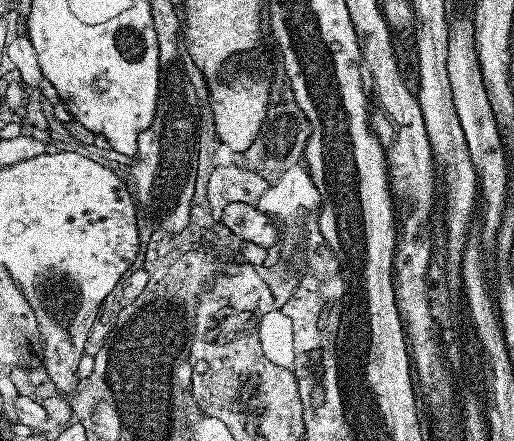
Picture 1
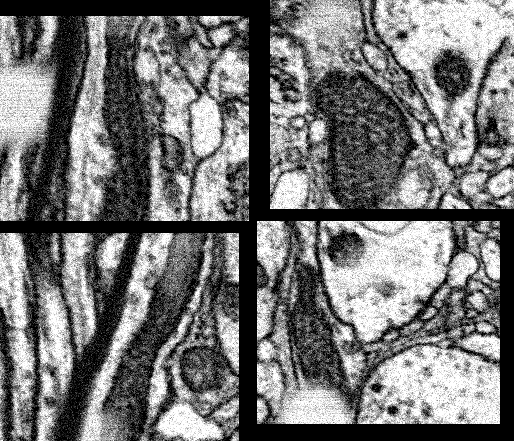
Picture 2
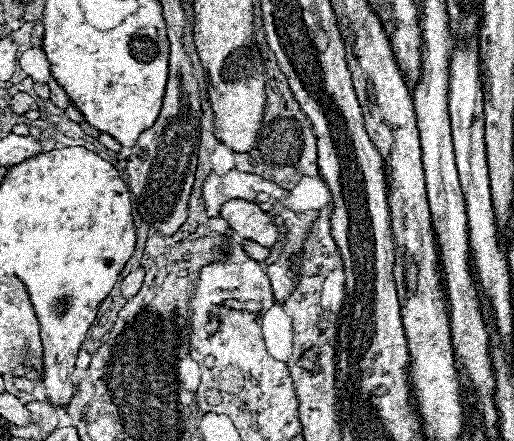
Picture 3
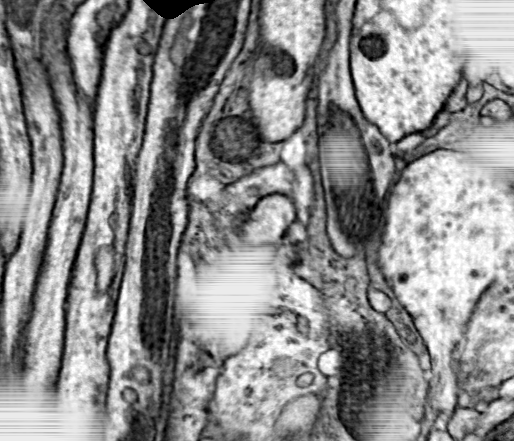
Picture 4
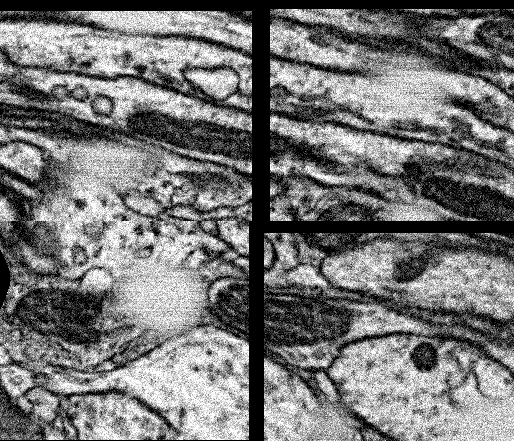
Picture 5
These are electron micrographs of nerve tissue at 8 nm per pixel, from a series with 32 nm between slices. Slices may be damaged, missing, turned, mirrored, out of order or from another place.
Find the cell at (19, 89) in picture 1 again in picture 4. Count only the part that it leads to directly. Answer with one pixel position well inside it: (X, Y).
(498, 109)

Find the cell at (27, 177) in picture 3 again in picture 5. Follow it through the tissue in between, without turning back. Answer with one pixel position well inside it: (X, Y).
(231, 397)

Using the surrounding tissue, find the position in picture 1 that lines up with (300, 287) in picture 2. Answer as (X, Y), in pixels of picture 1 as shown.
(182, 88)

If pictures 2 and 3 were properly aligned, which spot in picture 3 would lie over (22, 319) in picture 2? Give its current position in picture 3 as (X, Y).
(494, 67)

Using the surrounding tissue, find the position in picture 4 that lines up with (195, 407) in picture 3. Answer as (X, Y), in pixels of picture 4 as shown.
(324, 387)

